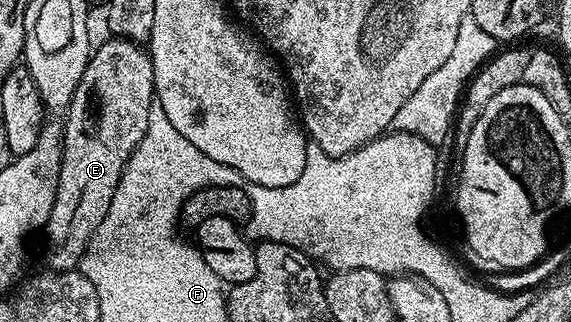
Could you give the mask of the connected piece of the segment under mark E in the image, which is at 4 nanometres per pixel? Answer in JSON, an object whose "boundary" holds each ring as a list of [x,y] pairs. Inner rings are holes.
{"boundary":[[[108,37],[100,48],[93,50],[88,57],[86,73],[74,89],[74,97],[64,116],[64,142],[62,144],[62,165],[58,173],[57,195],[50,210],[49,219],[45,221],[44,259],[53,271],[74,271],[79,268],[84,251],[93,233],[98,229],[110,201],[114,201],[114,189],[124,172],[124,166],[134,149],[142,141],[148,128],[150,109],[154,106],[156,90],[154,89],[154,69],[152,56],[141,44],[131,43],[129,39]]]}

